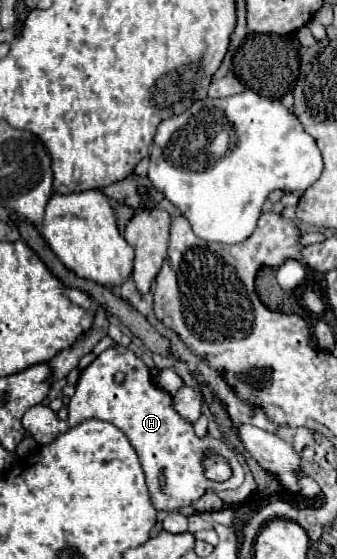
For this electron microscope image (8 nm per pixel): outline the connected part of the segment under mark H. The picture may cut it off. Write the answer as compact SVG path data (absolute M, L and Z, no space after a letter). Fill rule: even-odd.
M117 344L105 350L103 354L99 354L81 372L79 382L75 386L75 394L71 396L67 410L69 410L67 420L59 420L49 406L37 404L25 412L23 428L37 440L37 444L49 444L55 440L57 434L89 418L99 418L115 424L119 430L125 432L125 436L131 440L133 448L137 450L137 456L145 470L151 502L157 510L179 512L183 508L191 508L193 502L197 502L209 490L211 492L235 490L243 484L243 468L235 452L229 448L229 444L225 440L213 438L211 434L205 434L203 438L199 438L193 430L193 422L179 416L179 412L173 408L173 398L169 396L169 392L165 392L163 388L157 388L157 384L149 374L149 368L131 348ZM115 372L125 372L125 380L121 384L113 382ZM207 450L221 454L231 464L233 476L227 482L219 484L203 476L201 454ZM163 470L165 470L165 488L161 488L161 482L159 482L159 474Z

